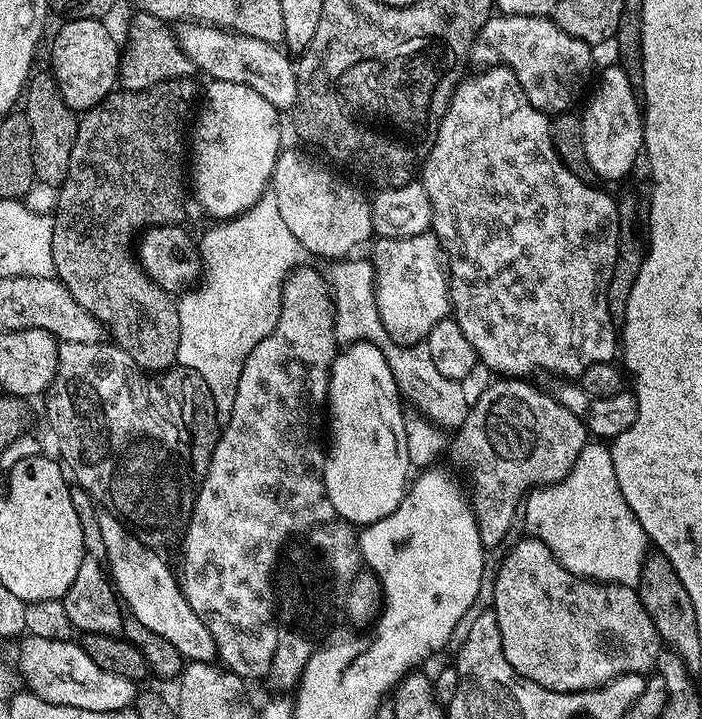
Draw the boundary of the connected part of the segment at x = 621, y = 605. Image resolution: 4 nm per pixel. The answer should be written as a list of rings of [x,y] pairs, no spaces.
[[[524,538],[506,554],[502,566],[498,570],[498,582],[494,582],[494,598],[491,611],[498,618],[498,630],[502,638],[502,654],[506,654],[506,662],[514,666],[520,676],[530,678],[530,682],[538,682],[538,686],[546,686],[546,690],[555,692],[590,692],[594,688],[601,688],[626,674],[648,674],[655,669],[656,660],[662,651],[662,641],[646,606],[640,601],[639,591],[627,584],[609,584],[593,580],[586,576],[576,576],[570,570],[562,567],[550,554],[550,550],[540,540]]]

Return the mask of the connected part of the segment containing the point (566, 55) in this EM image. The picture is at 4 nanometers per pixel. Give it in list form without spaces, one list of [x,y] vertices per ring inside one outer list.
[[[493,14],[489,16],[482,26],[478,37],[479,43],[488,47],[488,52],[492,56],[497,56],[501,65],[512,69],[512,73],[518,78],[518,82],[524,87],[526,98],[539,112],[545,114],[559,114],[571,112],[577,106],[580,95],[584,92],[584,87],[588,84],[588,79],[592,76],[592,52],[593,45],[582,42],[566,30],[562,30],[556,21],[548,16],[506,16],[503,14]]]

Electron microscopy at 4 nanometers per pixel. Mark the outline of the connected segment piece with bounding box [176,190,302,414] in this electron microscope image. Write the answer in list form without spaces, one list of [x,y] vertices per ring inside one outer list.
[[[268,190],[260,197],[260,201],[241,212],[239,216],[233,216],[225,219],[217,228],[212,228],[204,237],[199,237],[198,247],[200,249],[200,257],[202,259],[203,269],[208,272],[208,282],[198,291],[189,290],[179,297],[176,309],[178,310],[178,322],[180,323],[180,341],[178,342],[178,354],[176,355],[176,364],[181,368],[189,368],[190,370],[202,374],[202,378],[206,382],[206,386],[210,386],[210,394],[212,401],[216,403],[216,412],[220,414],[227,413],[232,407],[232,399],[236,393],[236,383],[240,377],[242,366],[246,362],[246,358],[250,354],[250,350],[254,350],[254,346],[258,346],[258,342],[262,342],[262,338],[266,338],[274,330],[274,326],[280,317],[280,296],[284,292],[284,282],[288,279],[288,273],[297,267],[300,254],[302,255],[301,244],[290,230],[290,226],[286,224],[282,213],[279,210],[278,198],[275,191]]]

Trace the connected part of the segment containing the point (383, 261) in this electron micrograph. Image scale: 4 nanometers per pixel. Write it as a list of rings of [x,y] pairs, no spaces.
[[[426,231],[401,240],[380,238],[375,242],[370,263],[376,273],[376,305],[382,326],[386,326],[390,338],[397,344],[415,346],[427,341],[432,327],[450,312],[450,284],[447,279],[444,281],[439,240],[431,231]]]

